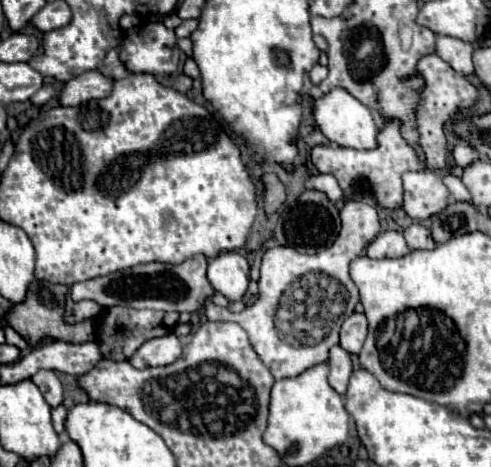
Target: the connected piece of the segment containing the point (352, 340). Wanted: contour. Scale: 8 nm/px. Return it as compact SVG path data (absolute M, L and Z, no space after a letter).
M353 313L341 325L341 347L353 355L359 355L367 337L367 319L363 313Z

